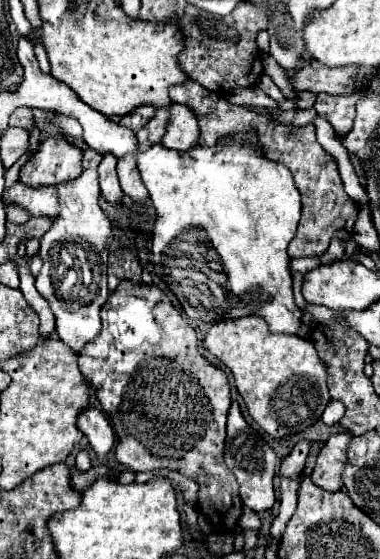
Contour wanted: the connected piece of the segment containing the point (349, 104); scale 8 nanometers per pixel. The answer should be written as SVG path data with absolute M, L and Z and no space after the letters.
M352 92L352 94L342 94L342 96L332 96L332 94L320 93L317 95L316 103L320 103L318 114L322 118L332 118L334 116L334 130L338 136L346 136L356 118L356 104L362 100L362 92Z

